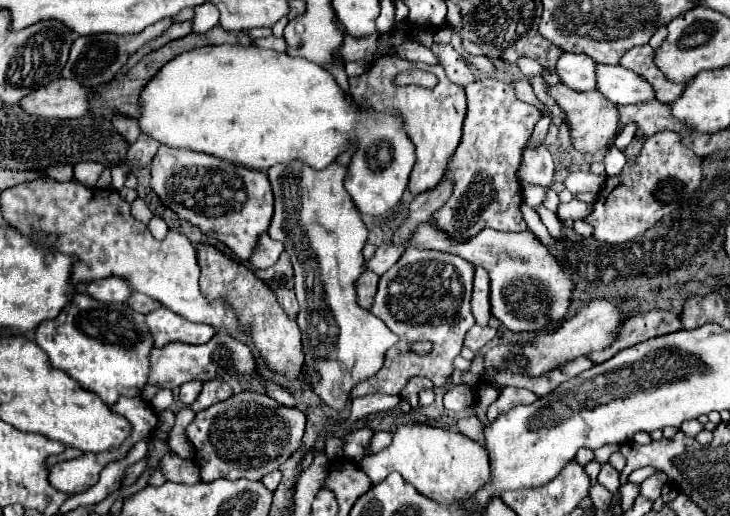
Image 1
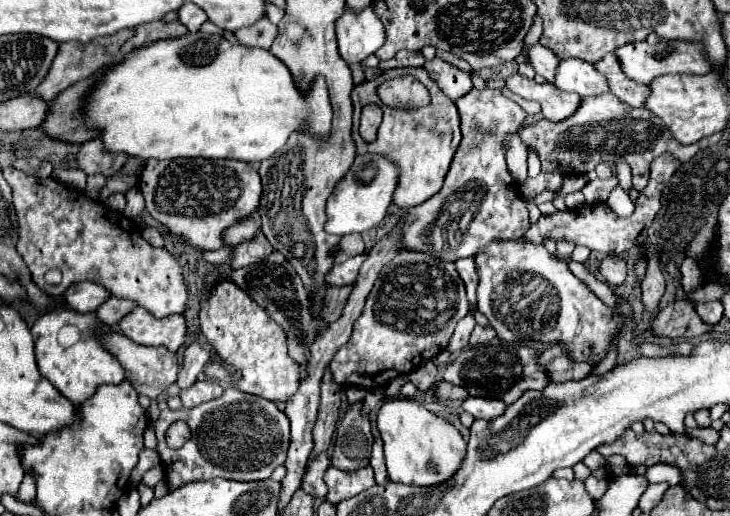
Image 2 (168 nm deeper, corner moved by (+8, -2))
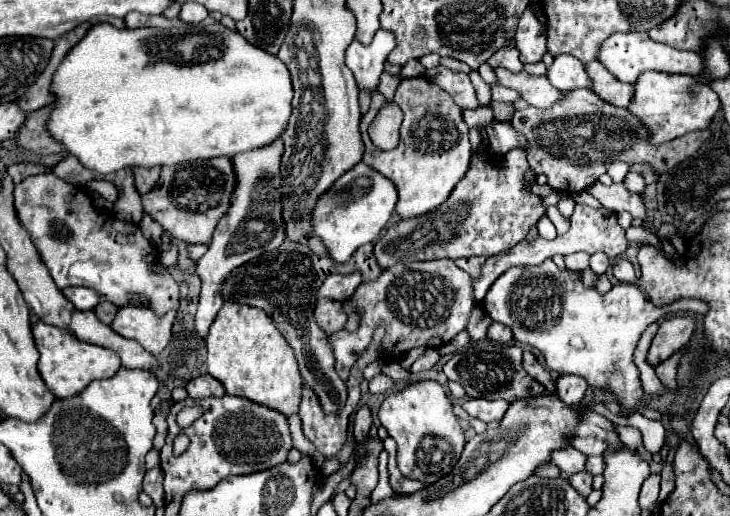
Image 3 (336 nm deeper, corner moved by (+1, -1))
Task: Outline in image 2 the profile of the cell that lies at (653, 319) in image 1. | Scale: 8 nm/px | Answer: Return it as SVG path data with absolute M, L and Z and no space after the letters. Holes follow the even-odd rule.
M551 345L539 355L539 365L541 369L549 375L551 383L557 381L575 381L581 377L587 377L591 373L591 363L575 363L571 361L561 347Z

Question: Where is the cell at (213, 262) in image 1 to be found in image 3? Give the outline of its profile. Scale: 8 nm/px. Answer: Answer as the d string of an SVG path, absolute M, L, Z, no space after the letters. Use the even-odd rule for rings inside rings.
M226 300L210 326L206 346L208 372L224 384L228 394L276 408L286 416L298 412L302 400L302 376L294 352L264 310Z

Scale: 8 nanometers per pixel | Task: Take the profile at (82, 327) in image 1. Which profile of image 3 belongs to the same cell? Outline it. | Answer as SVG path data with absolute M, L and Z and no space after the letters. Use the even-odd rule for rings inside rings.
M36 322L32 326L32 334L36 340L36 348L40 352L40 362L38 362L40 376L46 382L46 386L54 392L56 398L72 398L72 396L80 394L92 380L112 378L122 368L120 356L116 352L102 348L102 346L96 346L96 344L80 342L66 328Z

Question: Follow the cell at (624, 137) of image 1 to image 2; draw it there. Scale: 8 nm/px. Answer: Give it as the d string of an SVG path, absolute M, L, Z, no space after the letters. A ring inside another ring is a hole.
M617 163L617 177L619 177L619 185L623 187L623 191L629 193L629 189L631 189L631 169L625 163Z

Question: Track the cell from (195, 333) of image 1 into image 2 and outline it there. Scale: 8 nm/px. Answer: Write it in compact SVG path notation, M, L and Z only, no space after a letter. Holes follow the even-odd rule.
M135 307L117 323L119 333L135 341L137 345L165 347L177 351L187 339L187 327L183 315L169 315L165 319L155 319L149 311Z

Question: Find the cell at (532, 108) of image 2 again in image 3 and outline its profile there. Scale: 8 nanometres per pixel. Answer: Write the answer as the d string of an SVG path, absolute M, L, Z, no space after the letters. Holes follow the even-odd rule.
M492 86L492 100L494 102L516 102L520 98L520 94L512 88L506 88L506 86Z

